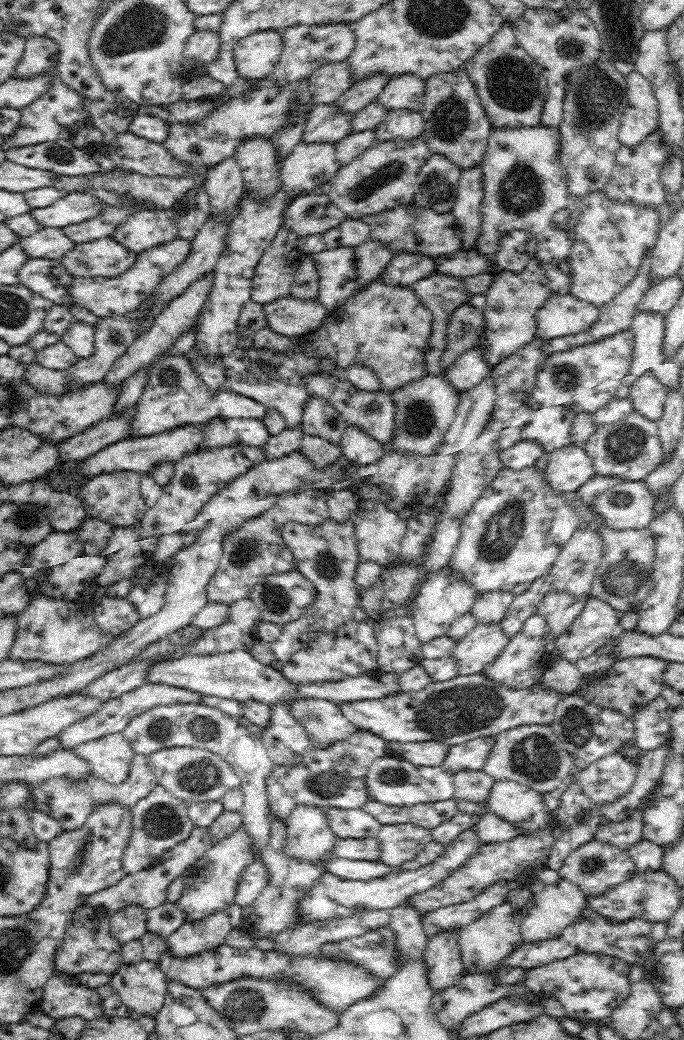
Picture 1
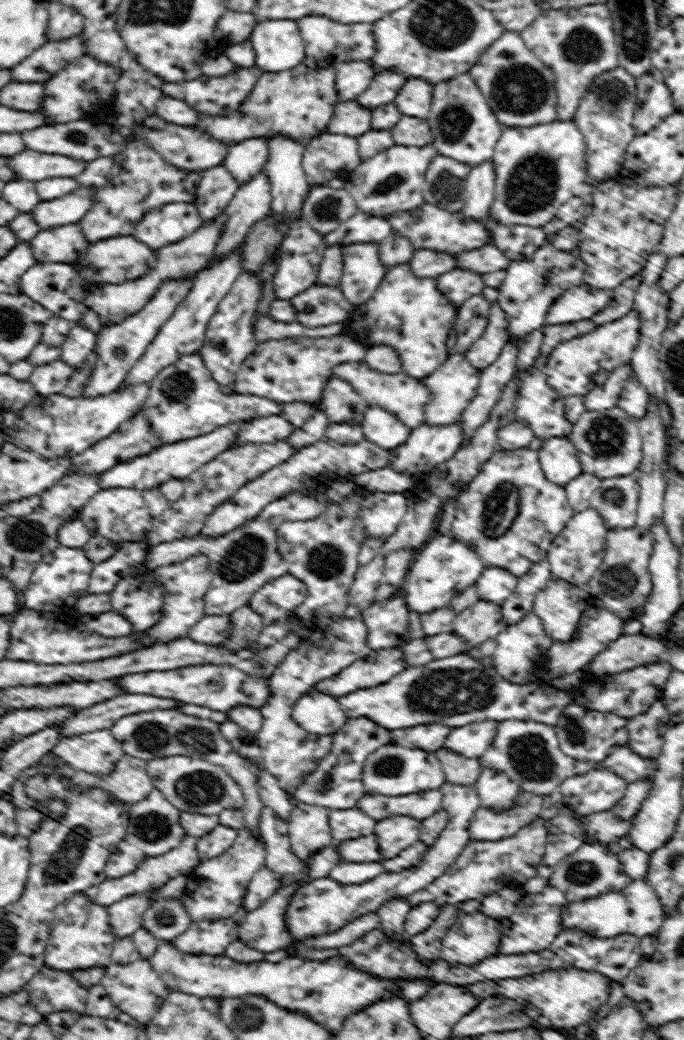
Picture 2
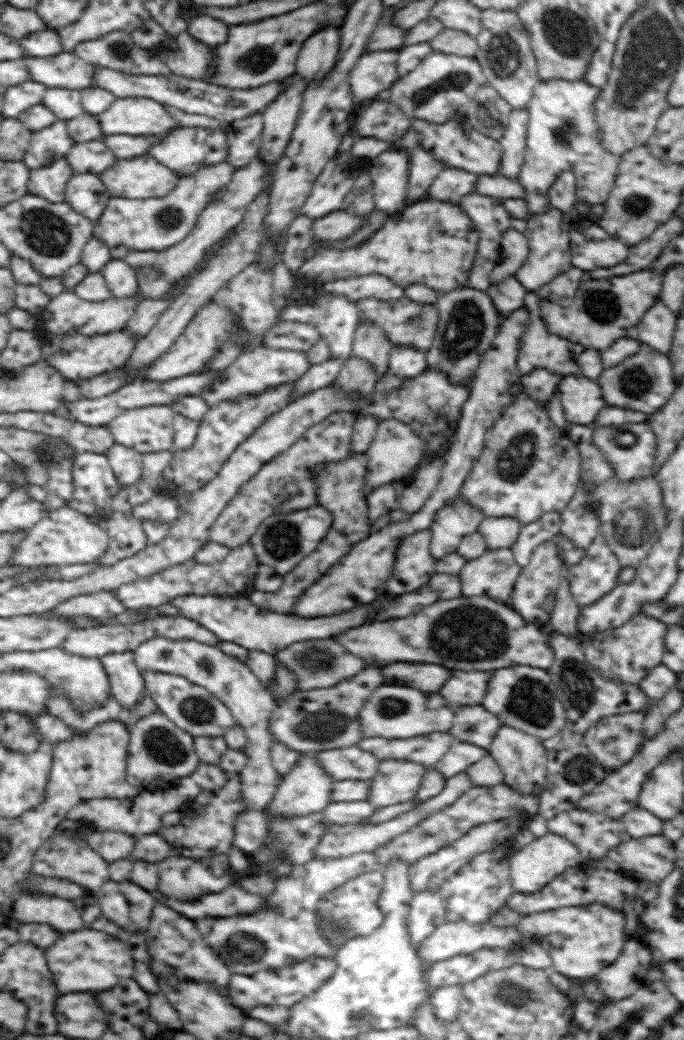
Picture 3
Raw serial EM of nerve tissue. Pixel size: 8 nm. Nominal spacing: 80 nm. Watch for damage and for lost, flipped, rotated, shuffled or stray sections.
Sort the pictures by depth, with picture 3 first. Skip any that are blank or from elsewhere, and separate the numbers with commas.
3, 1, 2

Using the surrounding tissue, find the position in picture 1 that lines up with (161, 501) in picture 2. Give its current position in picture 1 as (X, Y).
(157, 486)

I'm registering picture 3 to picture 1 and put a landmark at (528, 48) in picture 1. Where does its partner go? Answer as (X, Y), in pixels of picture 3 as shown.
(585, 1)

